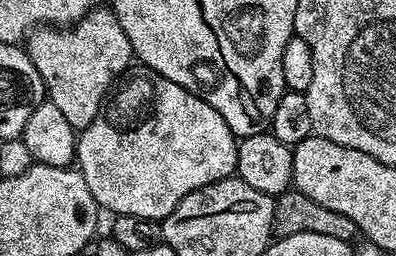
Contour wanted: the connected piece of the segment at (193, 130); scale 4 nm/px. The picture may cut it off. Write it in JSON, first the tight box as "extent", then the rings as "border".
{"extent":[77,76,239,222],"border":[[[146,76],[124,80],[114,90],[98,119],[78,134],[77,163],[104,210],[112,209],[115,215],[124,213],[162,222],[174,211],[177,203],[185,199],[185,195],[232,176],[236,172],[239,146],[229,123],[225,123],[225,119],[221,119],[221,115],[217,115],[217,111],[213,111],[213,107],[196,93],[164,77]]]}

